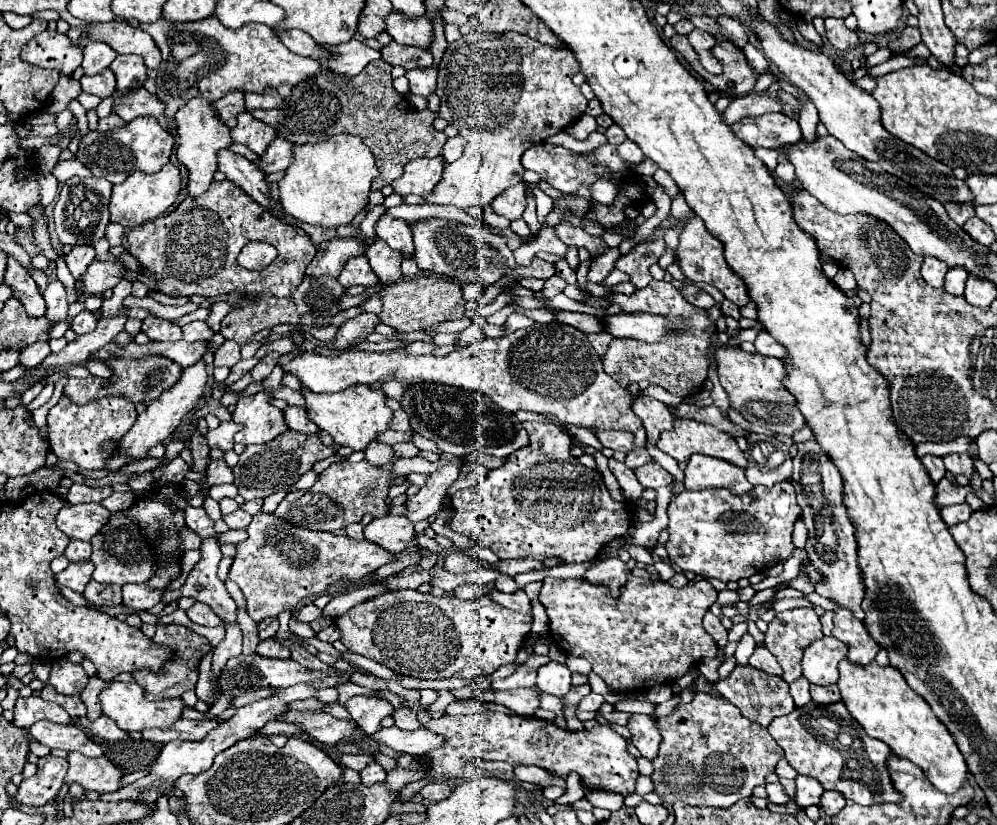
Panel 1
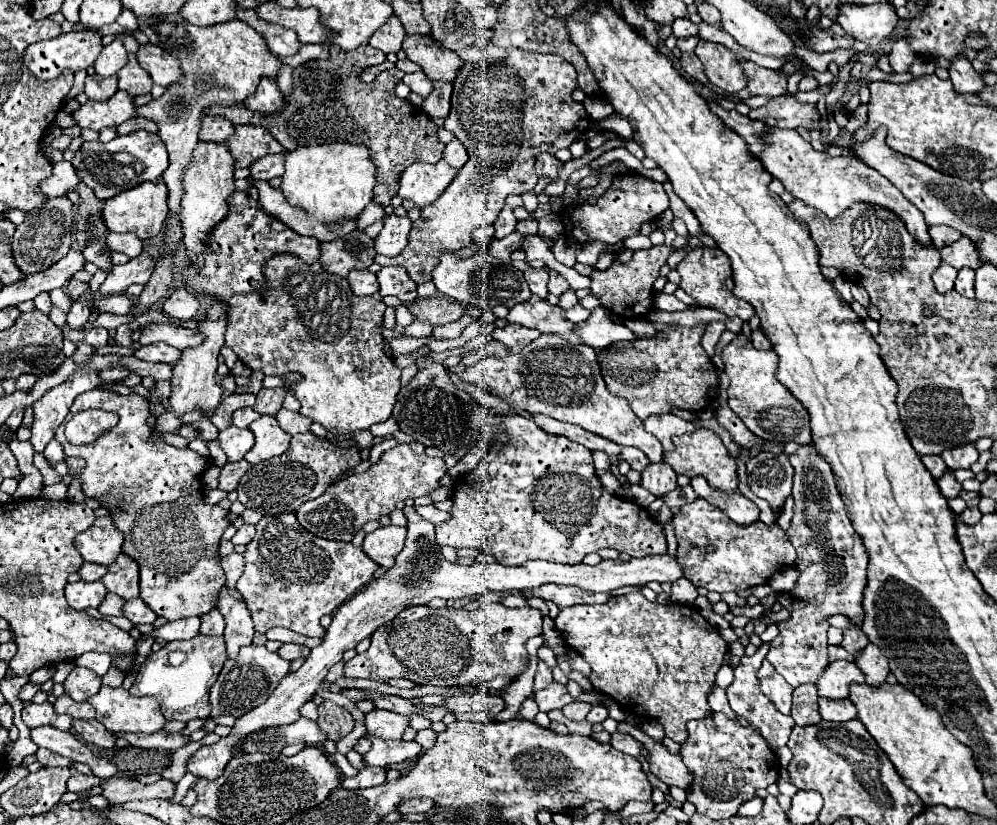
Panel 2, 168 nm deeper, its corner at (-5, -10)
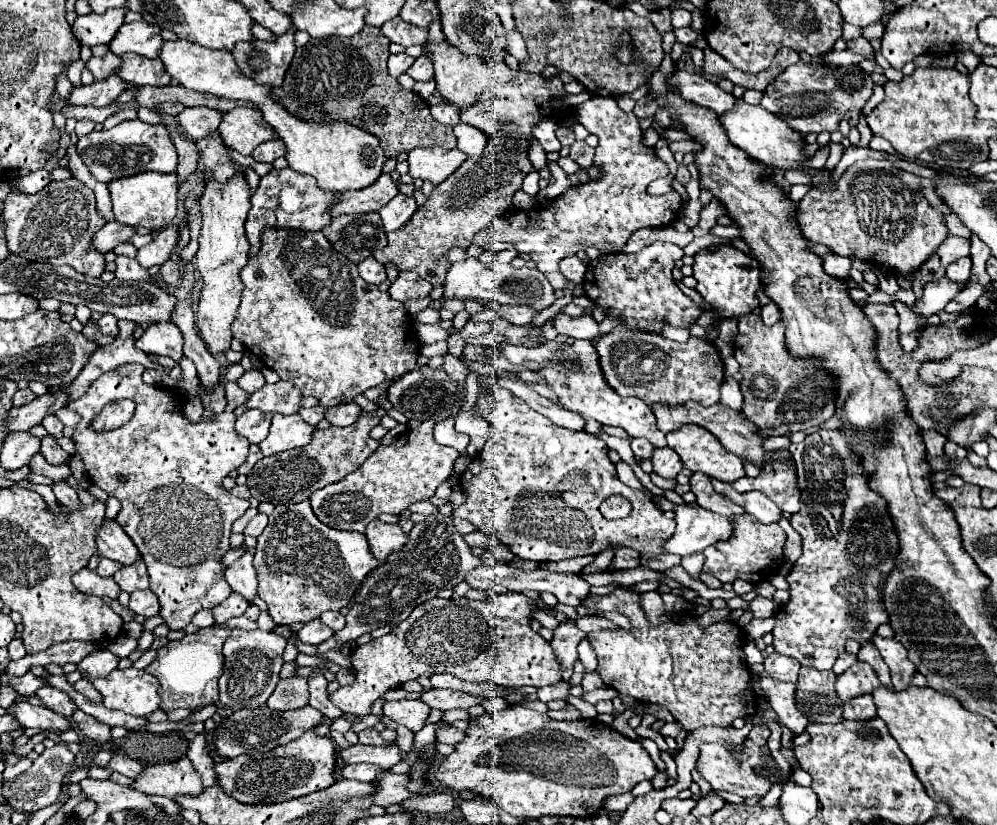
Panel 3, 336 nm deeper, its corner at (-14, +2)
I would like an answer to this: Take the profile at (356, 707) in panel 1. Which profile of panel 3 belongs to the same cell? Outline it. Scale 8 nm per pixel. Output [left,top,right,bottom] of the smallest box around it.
[384,700,430,732]

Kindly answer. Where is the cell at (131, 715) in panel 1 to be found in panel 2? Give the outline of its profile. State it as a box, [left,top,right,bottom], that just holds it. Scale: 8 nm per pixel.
[89,686,165,732]

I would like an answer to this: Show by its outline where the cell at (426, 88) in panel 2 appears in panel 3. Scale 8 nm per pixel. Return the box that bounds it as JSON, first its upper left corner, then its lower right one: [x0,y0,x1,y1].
[406,54,434,80]

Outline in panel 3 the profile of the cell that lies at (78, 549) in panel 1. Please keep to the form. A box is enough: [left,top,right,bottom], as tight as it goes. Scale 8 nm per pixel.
[98,558,122,576]

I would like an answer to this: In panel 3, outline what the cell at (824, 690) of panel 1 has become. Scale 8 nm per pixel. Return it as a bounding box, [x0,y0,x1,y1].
[842,694,876,720]

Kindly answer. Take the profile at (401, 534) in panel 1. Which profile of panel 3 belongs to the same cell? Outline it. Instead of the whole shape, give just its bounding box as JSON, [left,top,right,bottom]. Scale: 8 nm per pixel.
[366,520,408,562]

